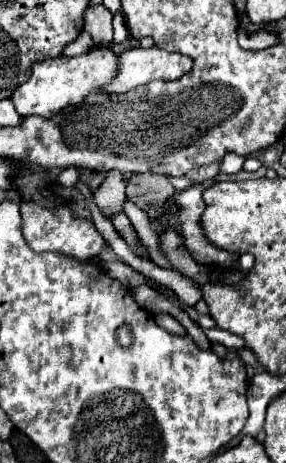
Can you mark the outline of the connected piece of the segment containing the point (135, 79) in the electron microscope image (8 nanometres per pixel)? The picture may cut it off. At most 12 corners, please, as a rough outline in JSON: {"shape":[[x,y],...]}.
{"shape":[[156,46],[120,56],[104,90],[124,94],[152,80],[176,80],[192,58]]}

